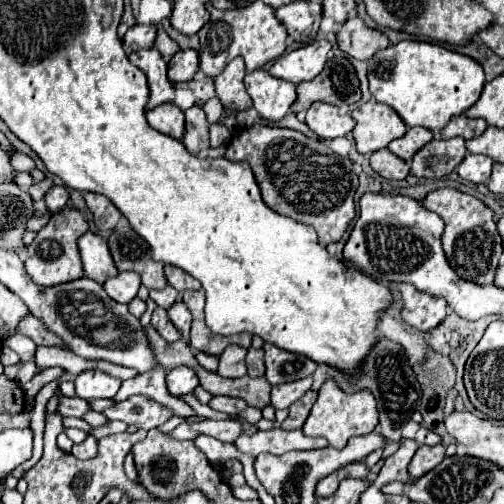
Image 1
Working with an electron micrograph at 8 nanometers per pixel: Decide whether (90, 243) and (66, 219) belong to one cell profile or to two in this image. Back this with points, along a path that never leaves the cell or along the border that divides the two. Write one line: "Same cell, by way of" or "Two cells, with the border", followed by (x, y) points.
Two cells, with the border (84, 277), (82, 260), (78, 249), (78, 239), (83, 234), (85, 234), (85, 232), (90, 231)

